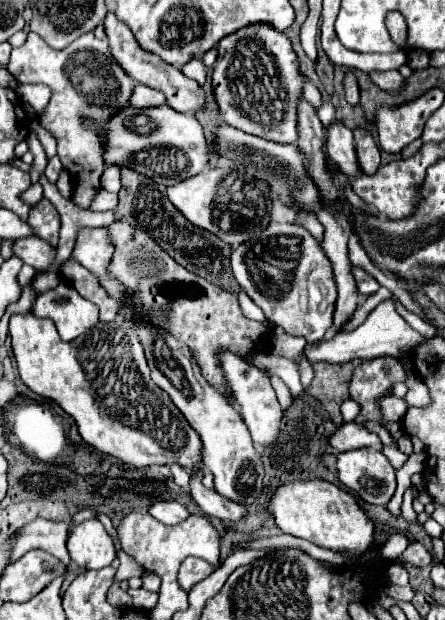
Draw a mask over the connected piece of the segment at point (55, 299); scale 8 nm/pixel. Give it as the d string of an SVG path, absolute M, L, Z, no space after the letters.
M61 282L59 286L37 294L31 310L37 318L55 322L61 340L73 340L87 332L99 320L99 308L85 300L73 286Z

